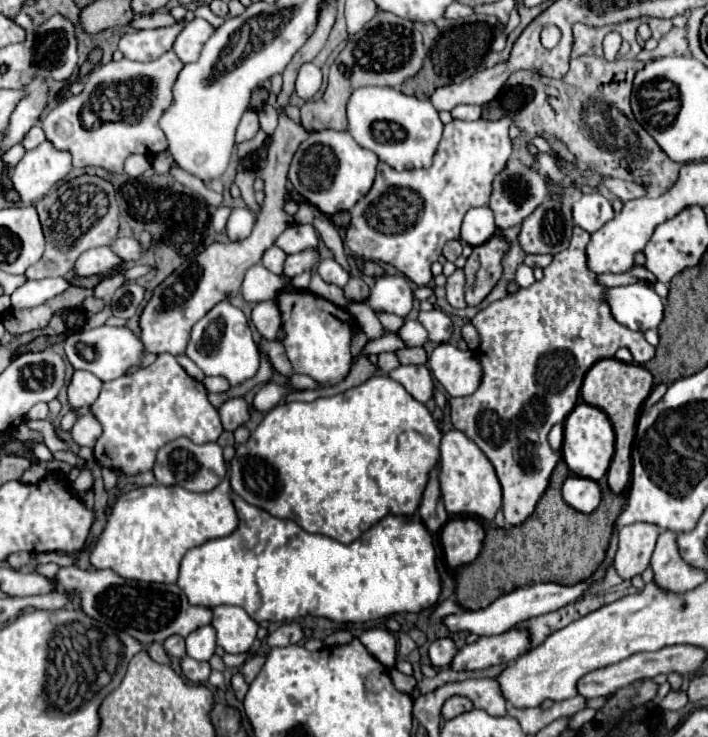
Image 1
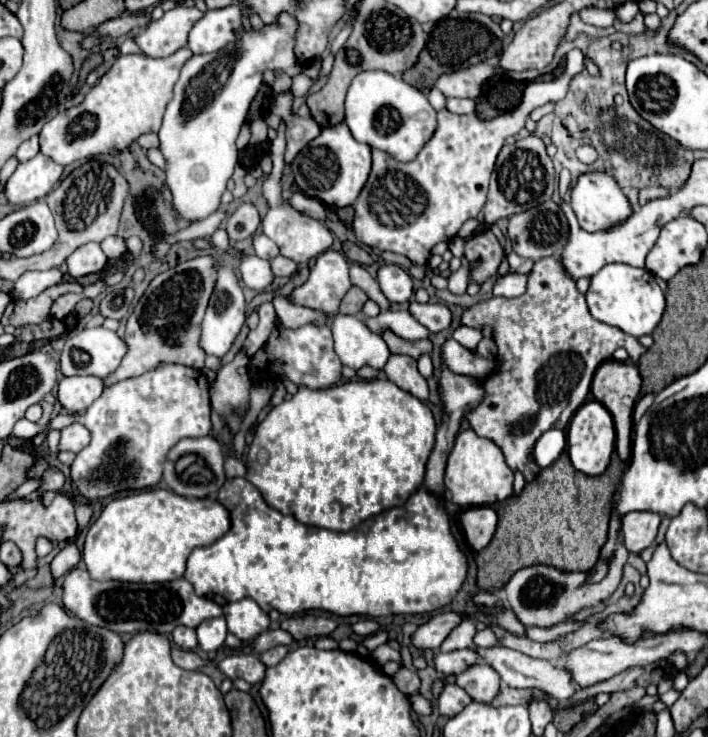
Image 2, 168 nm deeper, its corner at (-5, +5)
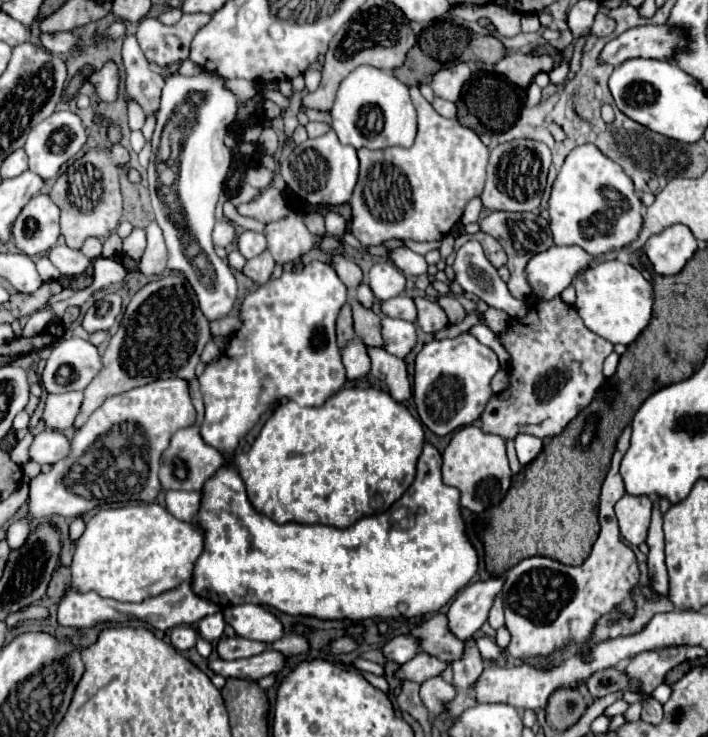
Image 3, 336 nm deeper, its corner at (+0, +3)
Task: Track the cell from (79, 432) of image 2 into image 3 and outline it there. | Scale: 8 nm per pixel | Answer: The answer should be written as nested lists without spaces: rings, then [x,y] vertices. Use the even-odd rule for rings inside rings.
[[[44,430],[34,436],[30,446],[30,460],[38,464],[54,464],[70,452],[70,440],[56,430]]]

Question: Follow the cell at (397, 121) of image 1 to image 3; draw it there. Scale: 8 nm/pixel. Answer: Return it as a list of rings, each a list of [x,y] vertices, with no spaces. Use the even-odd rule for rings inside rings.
[[[358,66],[342,80],[330,116],[340,142],[354,148],[382,150],[386,146],[412,146],[416,136],[416,110],[406,84],[402,84],[392,72],[374,66]]]

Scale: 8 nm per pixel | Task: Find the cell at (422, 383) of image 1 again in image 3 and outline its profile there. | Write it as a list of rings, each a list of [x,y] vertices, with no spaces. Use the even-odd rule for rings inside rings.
[[[368,346],[368,356],[372,360],[370,374],[384,382],[390,388],[390,396],[398,402],[404,402],[412,396],[412,386],[408,382],[406,364],[400,358],[394,358],[384,348],[372,348]]]

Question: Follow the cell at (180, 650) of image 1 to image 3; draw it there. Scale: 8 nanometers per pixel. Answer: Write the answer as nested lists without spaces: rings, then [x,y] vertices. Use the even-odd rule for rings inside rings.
[[[188,626],[172,628],[172,636],[170,636],[176,650],[190,650],[196,644],[196,638],[198,638],[196,632],[192,628],[188,628]]]

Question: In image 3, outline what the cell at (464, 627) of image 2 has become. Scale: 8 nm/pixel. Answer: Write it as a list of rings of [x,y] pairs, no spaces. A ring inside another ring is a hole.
[[[494,574],[464,588],[448,608],[448,626],[460,640],[472,638],[488,620],[494,598],[502,592],[506,574]]]

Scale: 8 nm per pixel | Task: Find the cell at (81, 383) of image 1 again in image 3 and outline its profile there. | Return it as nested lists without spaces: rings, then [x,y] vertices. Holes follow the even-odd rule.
[[[82,392],[50,394],[44,402],[44,414],[42,414],[46,428],[58,430],[58,432],[72,428],[74,418],[78,416],[80,404],[82,404]]]

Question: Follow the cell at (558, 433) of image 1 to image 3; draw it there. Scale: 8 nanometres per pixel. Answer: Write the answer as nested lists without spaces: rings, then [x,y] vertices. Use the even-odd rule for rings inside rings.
[[[518,434],[516,436],[516,454],[522,466],[526,466],[528,462],[532,462],[542,450],[542,440],[530,434]]]

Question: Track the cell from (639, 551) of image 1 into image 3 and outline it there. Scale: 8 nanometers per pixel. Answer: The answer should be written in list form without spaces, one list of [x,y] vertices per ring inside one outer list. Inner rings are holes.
[[[624,494],[616,502],[616,516],[618,516],[620,532],[632,546],[640,546],[642,542],[646,542],[646,534],[650,526],[650,512],[652,512],[652,500],[648,496]]]

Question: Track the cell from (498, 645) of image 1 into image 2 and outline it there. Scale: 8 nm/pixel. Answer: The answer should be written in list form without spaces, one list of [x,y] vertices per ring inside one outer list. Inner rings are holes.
[[[475,646],[463,648],[463,650],[455,650],[455,652],[439,652],[435,656],[435,668],[443,674],[461,674],[463,670],[467,670],[469,666],[473,666],[479,660],[479,654],[475,652]]]

